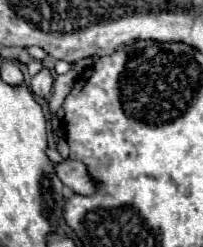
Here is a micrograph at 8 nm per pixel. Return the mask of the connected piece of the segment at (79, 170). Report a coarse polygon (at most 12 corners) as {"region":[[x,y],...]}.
{"region":[[83,162],[55,164],[59,180],[77,194],[93,194],[95,186]]}

